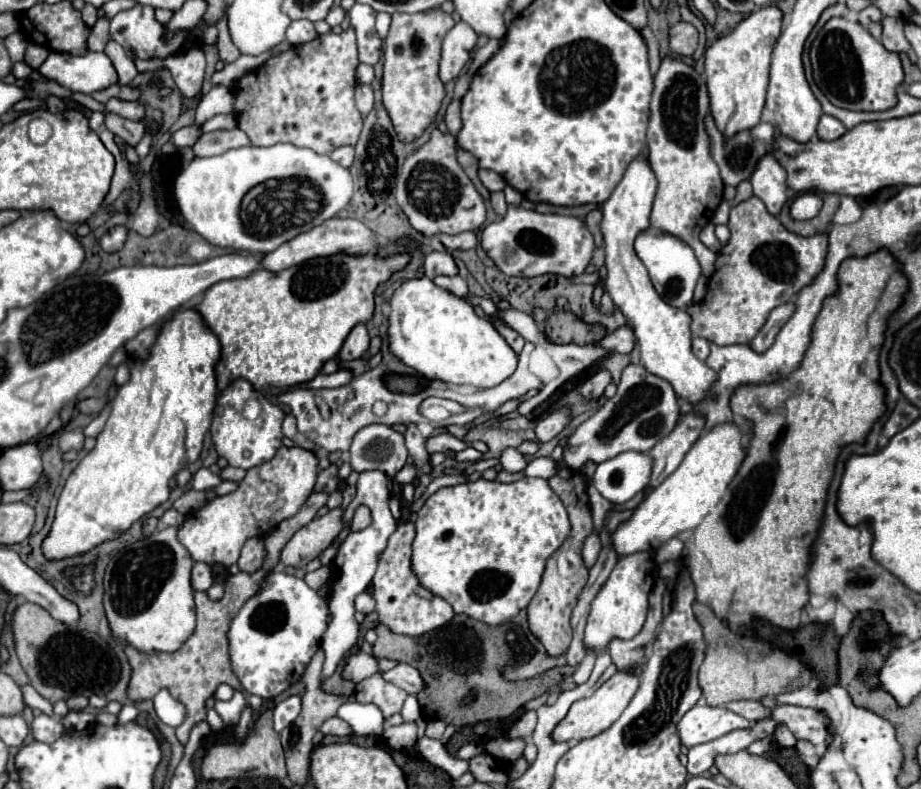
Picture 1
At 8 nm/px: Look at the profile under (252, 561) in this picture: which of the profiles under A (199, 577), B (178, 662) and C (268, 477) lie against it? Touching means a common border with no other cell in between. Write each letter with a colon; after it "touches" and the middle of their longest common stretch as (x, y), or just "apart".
A: apart
B: touches (262, 561)
C: touches (244, 543)

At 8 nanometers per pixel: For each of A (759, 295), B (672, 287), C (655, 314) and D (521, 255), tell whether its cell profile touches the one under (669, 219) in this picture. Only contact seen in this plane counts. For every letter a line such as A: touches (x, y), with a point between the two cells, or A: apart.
A: touches (714, 265)
B: touches (684, 242)
C: touches (655, 189)
D: apart

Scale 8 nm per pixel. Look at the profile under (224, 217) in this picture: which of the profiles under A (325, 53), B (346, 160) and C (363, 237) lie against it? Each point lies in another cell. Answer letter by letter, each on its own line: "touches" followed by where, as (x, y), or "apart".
A: touches (291, 145)
B: touches (337, 162)
C: touches (299, 234)

